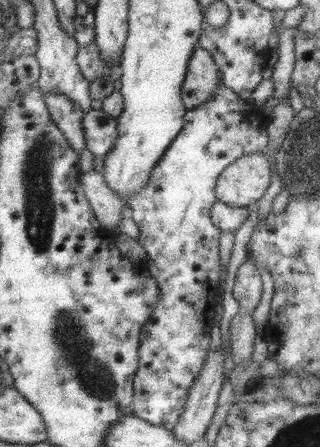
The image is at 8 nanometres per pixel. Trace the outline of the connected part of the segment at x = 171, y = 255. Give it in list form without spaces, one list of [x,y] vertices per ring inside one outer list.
[[[218,84],[212,95],[198,107],[187,109],[180,132],[152,168],[144,188],[129,195],[132,221],[138,228],[138,243],[146,252],[146,269],[157,283],[159,294],[148,317],[140,326],[137,366],[132,383],[132,415],[156,427],[172,429],[184,406],[188,390],[204,367],[210,343],[210,328],[218,299],[218,241],[221,231],[211,222],[211,205],[217,200],[214,187],[220,173],[235,159],[247,154],[264,154],[268,147],[269,117],[251,101],[242,99],[225,85]]]

